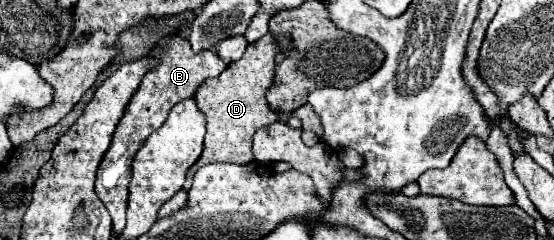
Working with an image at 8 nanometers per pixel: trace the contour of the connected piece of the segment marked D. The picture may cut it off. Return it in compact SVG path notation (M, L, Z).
M266 34L264 38L248 44L246 52L240 60L228 64L228 68L216 76L206 80L198 92L194 94L200 112L206 116L206 144L204 152L194 166L190 166L184 182L184 190L190 190L192 178L198 168L212 162L234 162L234 164L248 164L254 160L252 154L252 136L258 128L272 124L278 120L278 114L268 106L266 92L274 84L274 56L284 50L294 50L292 38L288 36L274 36Z

